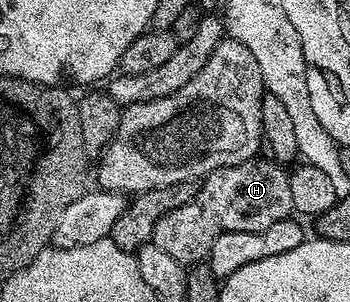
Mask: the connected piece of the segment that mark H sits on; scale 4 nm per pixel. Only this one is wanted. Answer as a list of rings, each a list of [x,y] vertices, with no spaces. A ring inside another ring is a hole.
[[[255,156],[247,162],[214,170],[201,179],[191,202],[160,216],[152,245],[189,268],[209,259],[212,244],[222,232],[264,232],[264,228],[280,224],[280,220],[293,214],[289,173],[269,157]]]

